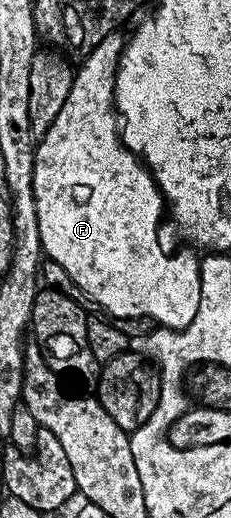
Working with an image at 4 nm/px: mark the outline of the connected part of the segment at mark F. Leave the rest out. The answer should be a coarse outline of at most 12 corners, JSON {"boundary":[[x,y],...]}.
{"boundary":[[125,37],[75,69],[34,158],[43,255],[109,317],[179,330],[201,257],[114,107]]}

